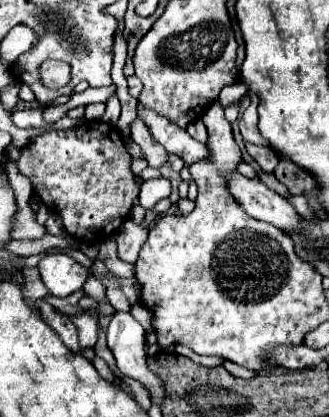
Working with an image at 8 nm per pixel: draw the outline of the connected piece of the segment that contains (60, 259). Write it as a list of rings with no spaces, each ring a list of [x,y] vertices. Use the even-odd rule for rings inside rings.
[[[54,254],[38,264],[40,276],[52,296],[68,298],[84,288],[90,270],[66,254]]]

